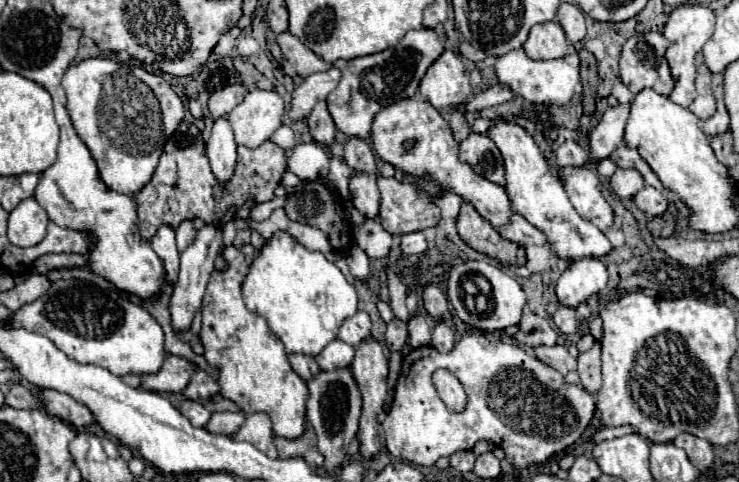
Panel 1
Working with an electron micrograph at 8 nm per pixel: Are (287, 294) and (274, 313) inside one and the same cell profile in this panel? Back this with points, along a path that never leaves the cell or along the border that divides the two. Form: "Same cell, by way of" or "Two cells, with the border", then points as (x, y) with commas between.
Same cell, by way of (278, 297)

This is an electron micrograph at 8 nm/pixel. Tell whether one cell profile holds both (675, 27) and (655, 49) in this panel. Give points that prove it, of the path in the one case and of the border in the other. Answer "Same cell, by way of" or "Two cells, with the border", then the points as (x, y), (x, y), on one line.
Two cells, with the border (663, 35), (670, 43), (665, 53), (665, 59), (669, 64), (674, 81), (673, 91), (668, 96)

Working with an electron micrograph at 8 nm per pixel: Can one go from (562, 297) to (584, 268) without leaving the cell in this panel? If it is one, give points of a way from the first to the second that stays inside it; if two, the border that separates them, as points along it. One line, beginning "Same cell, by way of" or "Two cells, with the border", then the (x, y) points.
Same cell, by way of (570, 281)

